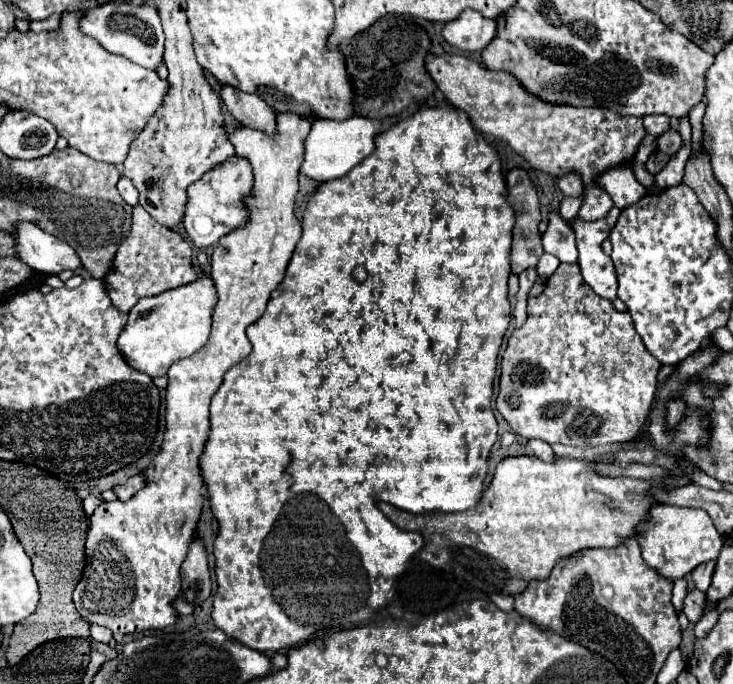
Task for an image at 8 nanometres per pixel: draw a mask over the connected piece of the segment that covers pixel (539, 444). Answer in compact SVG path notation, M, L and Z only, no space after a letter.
M537 439L535 441L529 441L529 447L531 447L533 455L539 457L539 459L543 459L543 461L553 461L555 459L551 445L547 445L545 441L537 441Z

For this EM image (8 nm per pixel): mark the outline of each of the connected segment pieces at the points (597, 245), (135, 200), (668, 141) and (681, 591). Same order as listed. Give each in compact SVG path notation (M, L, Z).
M613 207L605 219L599 221L581 221L573 219L573 231L577 237L577 249L579 249L579 267L583 273L585 283L591 285L591 289L609 301L617 299L618 282L615 277L615 267L609 255L605 255L602 243L609 239L611 227L615 227L617 219L621 215L621 209Z
M121 177L121 179L119 179L119 183L117 183L117 189L119 189L119 195L123 197L123 201L125 201L127 205L131 205L131 207L139 205L139 195L137 195L137 189L133 187L133 183L131 183L129 179Z
M671 129L669 133L665 133L665 135L659 137L659 149L661 149L663 153L675 155L679 147L681 147L681 135L679 135L675 129Z
M677 579L673 585L673 605L677 609L677 613L683 609L683 599L687 595L687 581L685 579Z

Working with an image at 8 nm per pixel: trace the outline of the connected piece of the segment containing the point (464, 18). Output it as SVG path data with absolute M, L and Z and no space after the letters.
M465 9L457 19L445 23L441 33L449 45L461 51L477 53L491 43L491 39L495 37L495 29L495 19L487 19L473 9Z

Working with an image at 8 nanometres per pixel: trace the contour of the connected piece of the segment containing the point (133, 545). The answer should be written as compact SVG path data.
M275 113L275 119L275 135L245 125L229 133L229 141L235 147L233 155L247 159L255 177L251 193L243 197L249 219L245 227L237 227L221 237L211 255L211 279L217 291L217 305L211 315L213 327L209 341L195 355L173 363L167 373L169 379L153 379L159 389L167 387L165 443L145 475L133 475L125 485L113 489L119 501L101 503L89 517L87 565L83 579L73 591L73 605L87 623L109 627L113 633L131 635L135 631L155 631L179 623L179 613L173 603L181 591L179 567L185 561L203 507L199 459L211 431L209 403L223 383L225 371L251 353L245 329L263 315L269 295L283 281L297 239L301 237L301 223L293 209L299 191L303 141L313 119L299 113Z

